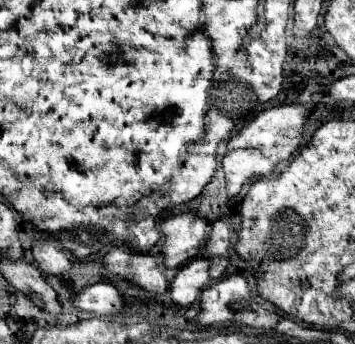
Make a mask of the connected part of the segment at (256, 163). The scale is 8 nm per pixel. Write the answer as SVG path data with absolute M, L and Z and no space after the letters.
M235 149L223 157L223 169L227 193L229 197L235 197L247 181L269 175L273 171L273 163L259 149Z

